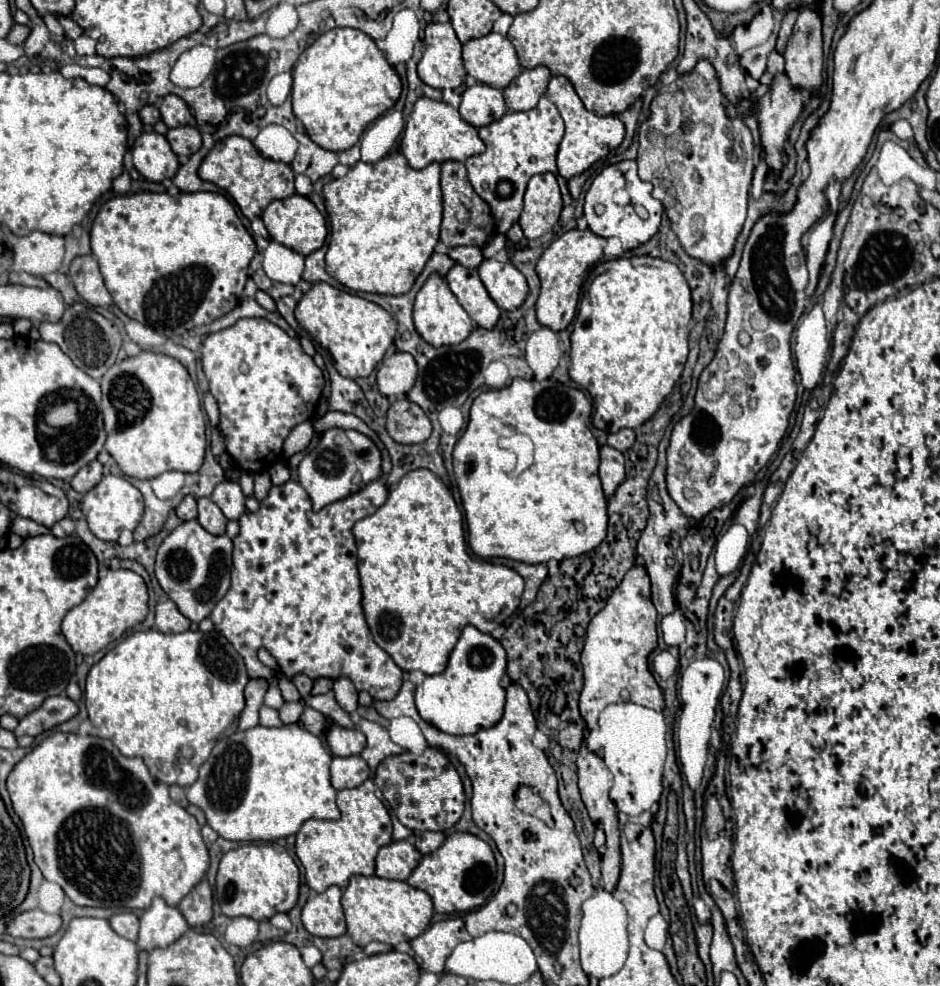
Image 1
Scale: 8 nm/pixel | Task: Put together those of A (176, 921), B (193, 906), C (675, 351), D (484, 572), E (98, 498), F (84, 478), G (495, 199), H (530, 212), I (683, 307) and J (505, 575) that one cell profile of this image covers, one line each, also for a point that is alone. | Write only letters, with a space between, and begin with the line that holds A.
A
B
C I
D J
E
F
G
H

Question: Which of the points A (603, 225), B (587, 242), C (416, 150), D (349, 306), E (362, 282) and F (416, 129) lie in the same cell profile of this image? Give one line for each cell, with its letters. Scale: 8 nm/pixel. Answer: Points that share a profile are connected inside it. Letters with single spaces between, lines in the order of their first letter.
A
B
C F
D
E

